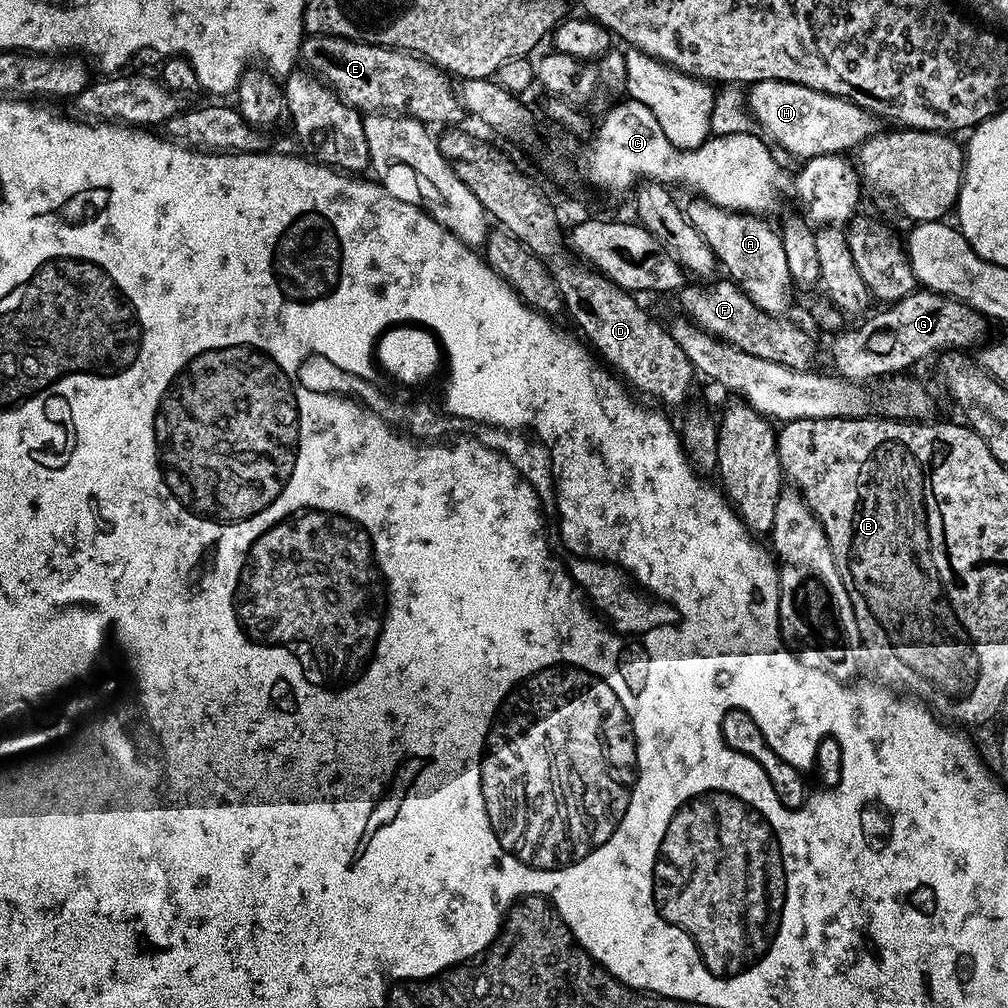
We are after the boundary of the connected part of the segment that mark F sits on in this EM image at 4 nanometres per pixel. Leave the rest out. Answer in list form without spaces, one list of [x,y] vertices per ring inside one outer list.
[[[722,278],[708,289],[685,287],[683,296],[687,319],[702,331],[754,358],[766,358],[766,362],[778,362],[787,368],[804,370],[811,365],[808,363],[815,358],[816,352],[818,356],[818,344],[816,348],[815,342],[798,325],[791,324],[783,315],[764,313],[728,278]]]

